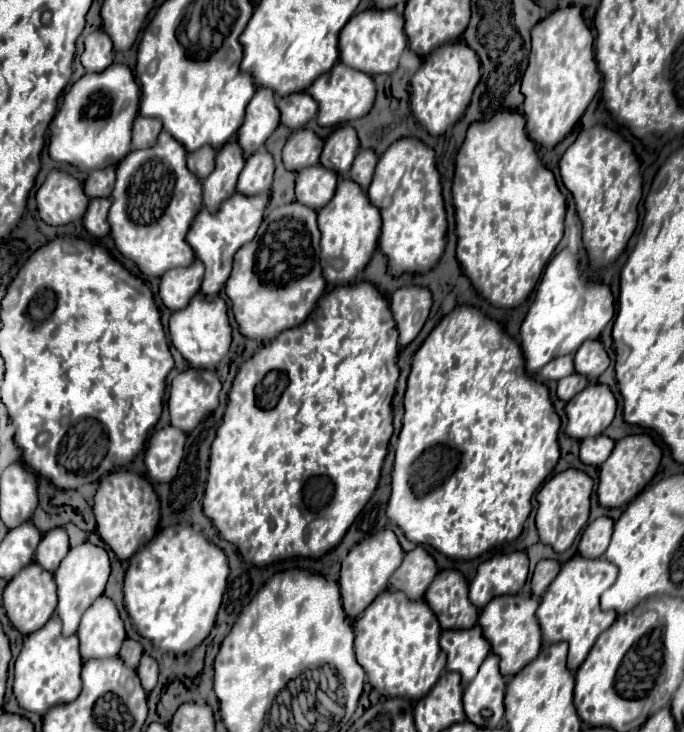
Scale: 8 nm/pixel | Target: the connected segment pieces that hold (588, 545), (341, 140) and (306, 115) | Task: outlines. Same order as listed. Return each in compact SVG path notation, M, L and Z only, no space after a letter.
M597 518L581 536L579 554L583 558L599 558L605 554L613 534L613 520L611 518Z
M345 124L345 128L337 128L337 132L333 132L325 140L321 164L337 174L345 174L351 170L357 152L359 152L357 134L349 124Z
M307 92L283 96L277 100L277 106L281 110L281 124L293 132L301 130L317 114L317 102Z

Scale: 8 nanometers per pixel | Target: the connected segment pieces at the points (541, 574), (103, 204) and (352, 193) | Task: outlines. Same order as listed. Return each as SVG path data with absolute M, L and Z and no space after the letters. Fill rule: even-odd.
M541 560L531 576L531 592L535 598L541 598L549 584L557 578L561 570L561 564L557 560Z
M91 200L89 202L89 212L85 212L83 224L93 238L103 238L111 232L111 226L107 222L109 208L111 208L111 200Z
M341 178L333 200L319 210L321 230L321 266L329 286L347 286L367 268L381 234L381 214L367 198L365 190L349 178Z

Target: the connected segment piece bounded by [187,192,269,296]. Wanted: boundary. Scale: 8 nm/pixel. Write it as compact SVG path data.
M235 192L229 200L225 200L225 204L221 204L217 214L211 214L205 208L205 212L201 212L201 216L197 216L197 220L193 222L193 228L189 230L187 240L189 240L189 246L193 248L195 256L205 264L205 278L203 278L203 286L201 286L203 294L207 294L207 296L219 294L219 290L223 288L223 284L229 278L235 252L243 244L247 244L255 236L257 228L261 226L267 202L269 202L269 194L243 196L243 194Z

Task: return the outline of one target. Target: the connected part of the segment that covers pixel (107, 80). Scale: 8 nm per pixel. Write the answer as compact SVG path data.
M123 64L85 74L63 96L61 108L49 126L49 156L83 172L119 164L131 152L131 128L139 114L139 84Z

